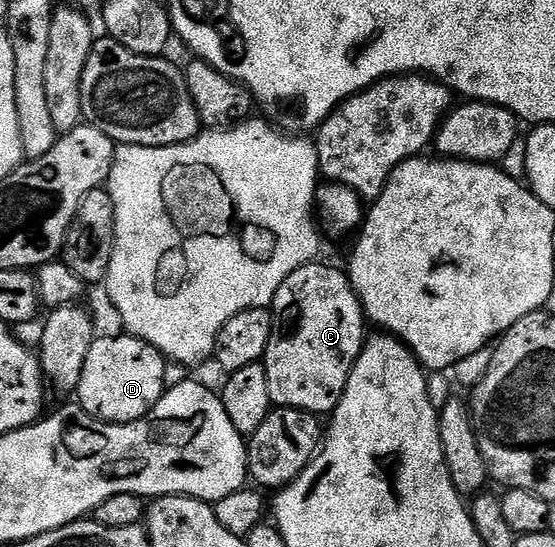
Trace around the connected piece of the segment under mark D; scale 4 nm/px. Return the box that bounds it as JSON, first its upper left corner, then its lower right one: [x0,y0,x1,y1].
[76,335,168,424]

